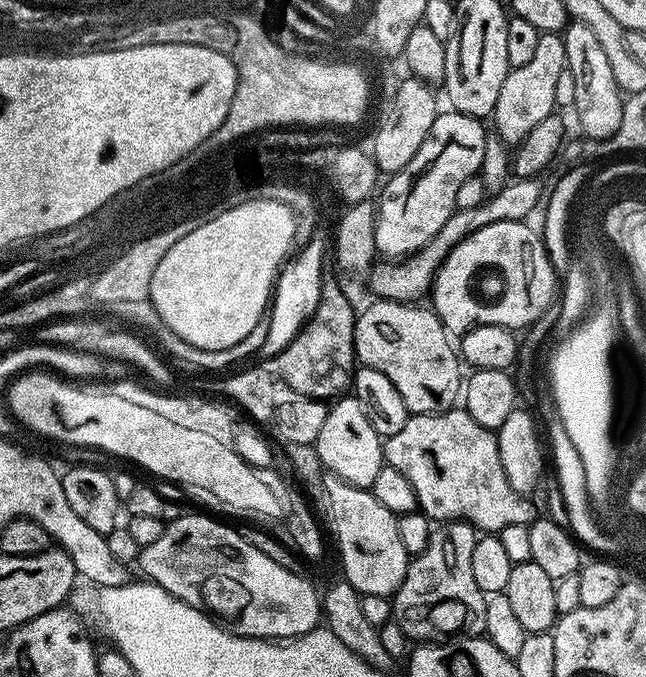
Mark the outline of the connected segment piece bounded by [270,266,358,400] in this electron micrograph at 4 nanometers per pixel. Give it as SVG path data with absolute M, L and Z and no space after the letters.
M326 266L320 279L320 301L316 312L304 329L297 334L277 356L270 361L270 371L277 381L292 389L295 395L332 400L342 396L352 386L352 377L358 367L354 346L354 326L358 315L352 309L345 285L335 267Z

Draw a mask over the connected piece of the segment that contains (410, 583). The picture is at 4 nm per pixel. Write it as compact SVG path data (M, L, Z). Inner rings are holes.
M467 520L440 522L433 527L426 550L409 559L406 578L391 597L392 620L409 641L436 642L453 634L484 636L486 593L474 582L473 573L477 539L477 529Z

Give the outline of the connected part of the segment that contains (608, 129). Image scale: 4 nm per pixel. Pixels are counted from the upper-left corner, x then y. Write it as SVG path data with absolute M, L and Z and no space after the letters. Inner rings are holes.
M572 20L563 33L566 46L566 62L570 74L574 74L574 113L580 128L592 139L599 142L614 135L622 122L625 97L618 82L614 82L614 70L610 70L610 61L598 43L596 36L586 26L586 22Z

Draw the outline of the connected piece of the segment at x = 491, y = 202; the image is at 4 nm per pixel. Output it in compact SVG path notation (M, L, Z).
M513 179L504 188L500 188L495 194L489 195L478 206L474 206L471 210L457 210L452 213L452 217L446 222L446 226L442 226L442 230L438 230L438 234L434 234L434 238L430 238L430 242L426 246L422 246L413 252L411 256L401 259L399 262L377 262L372 265L370 273L370 285L376 291L375 295L382 300L402 300L405 302L416 302L421 298L427 297L432 287L432 279L436 277L436 272L442 266L442 262L450 254L450 250L454 246L458 246L458 242L462 242L462 238L466 238L474 230L478 230L484 224L490 222L510 222L511 220L529 219L528 215L536 208L536 203L540 200L540 183L539 179L530 180Z

